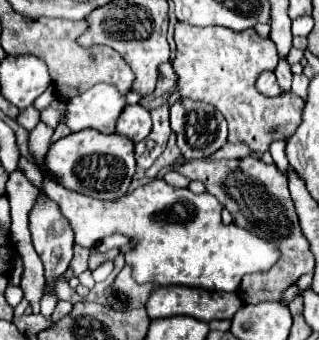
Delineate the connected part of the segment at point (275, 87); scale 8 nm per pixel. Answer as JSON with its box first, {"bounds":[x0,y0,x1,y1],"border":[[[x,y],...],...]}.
{"bounds":[256,71,282,97],"border":[[[264,71],[264,73],[258,77],[256,89],[258,89],[262,95],[268,95],[268,97],[276,97],[276,95],[282,93],[272,71]]]}

